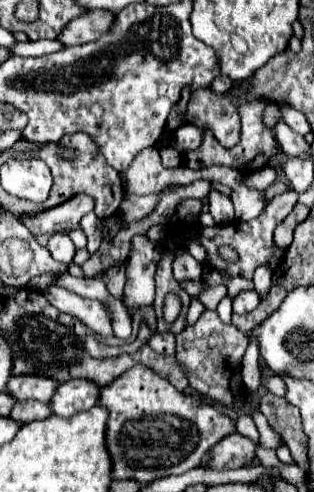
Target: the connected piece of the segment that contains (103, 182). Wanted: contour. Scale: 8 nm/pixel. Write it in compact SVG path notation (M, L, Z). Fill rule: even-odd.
M77 132L77 134L63 136L61 142L45 142L41 144L41 150L35 152L35 156L41 158L41 160L45 160L47 166L51 168L51 174L53 174L53 180L55 180L53 182L53 188L51 188L51 194L47 196L45 202L39 202L39 204L29 202L29 200L19 200L19 198L13 198L13 196L11 198L5 198L5 200L9 200L9 202L5 202L5 208L9 208L11 214L17 214L17 216L19 214L35 214L35 212L41 212L45 208L53 208L53 206L69 200L71 196L75 196L79 192L85 192L85 194L89 194L95 200L95 214L97 214L97 218L107 220L107 218L119 214L119 204L121 204L121 200L125 196L125 188L121 184L119 172L115 168L111 168L105 162L103 156L99 156L99 150L97 150L95 142L91 142L89 136ZM65 144L67 146L73 146L77 150L77 158L73 158L73 160L61 160L57 156L57 148L59 146L65 146Z

